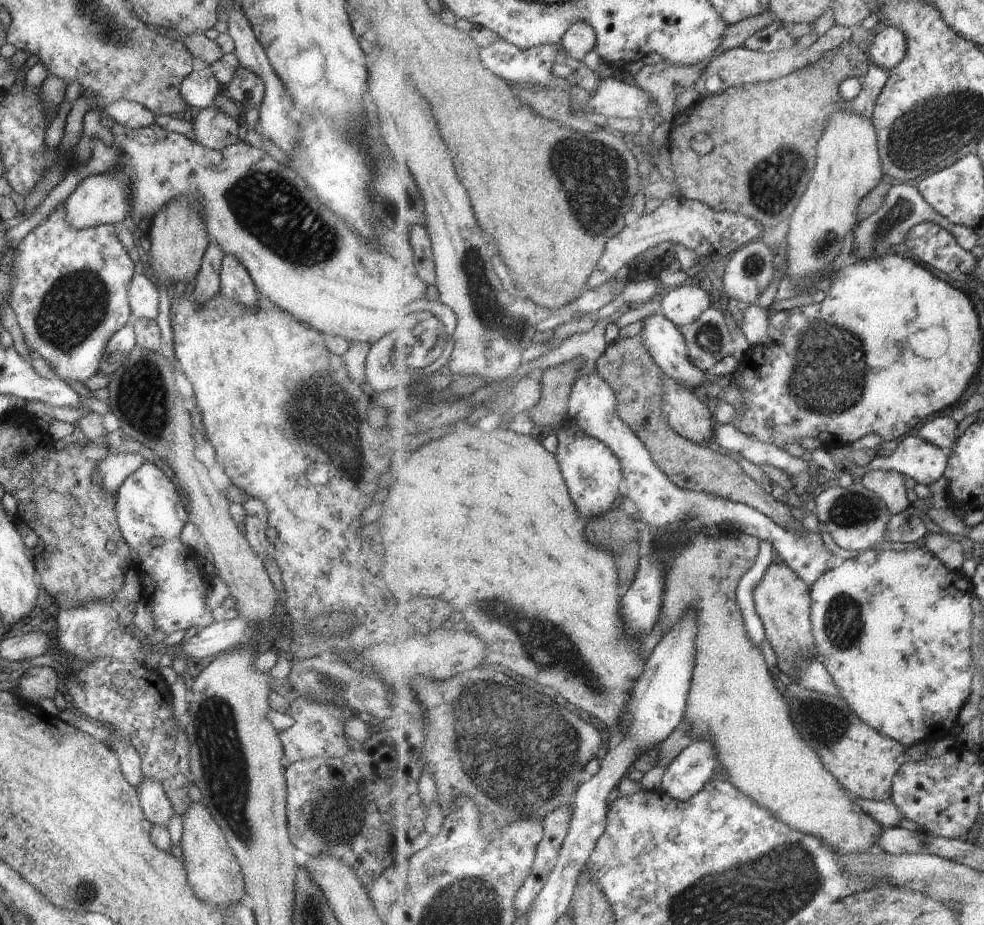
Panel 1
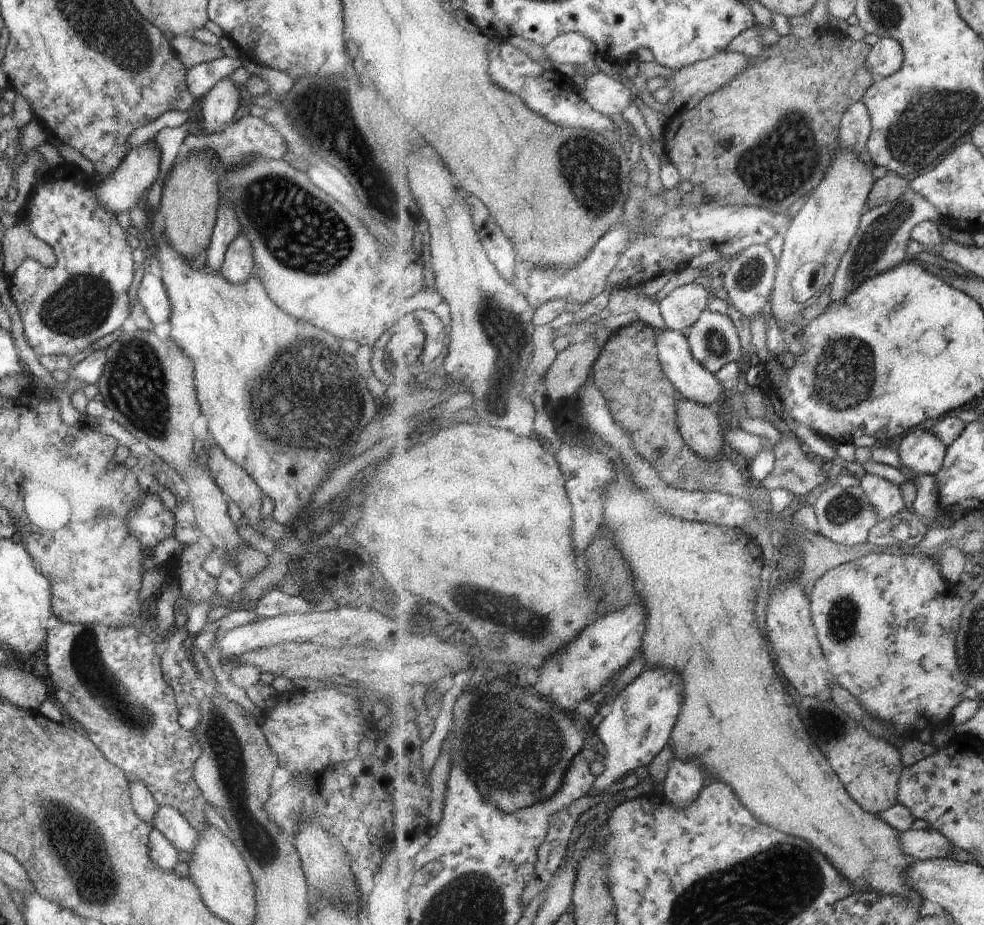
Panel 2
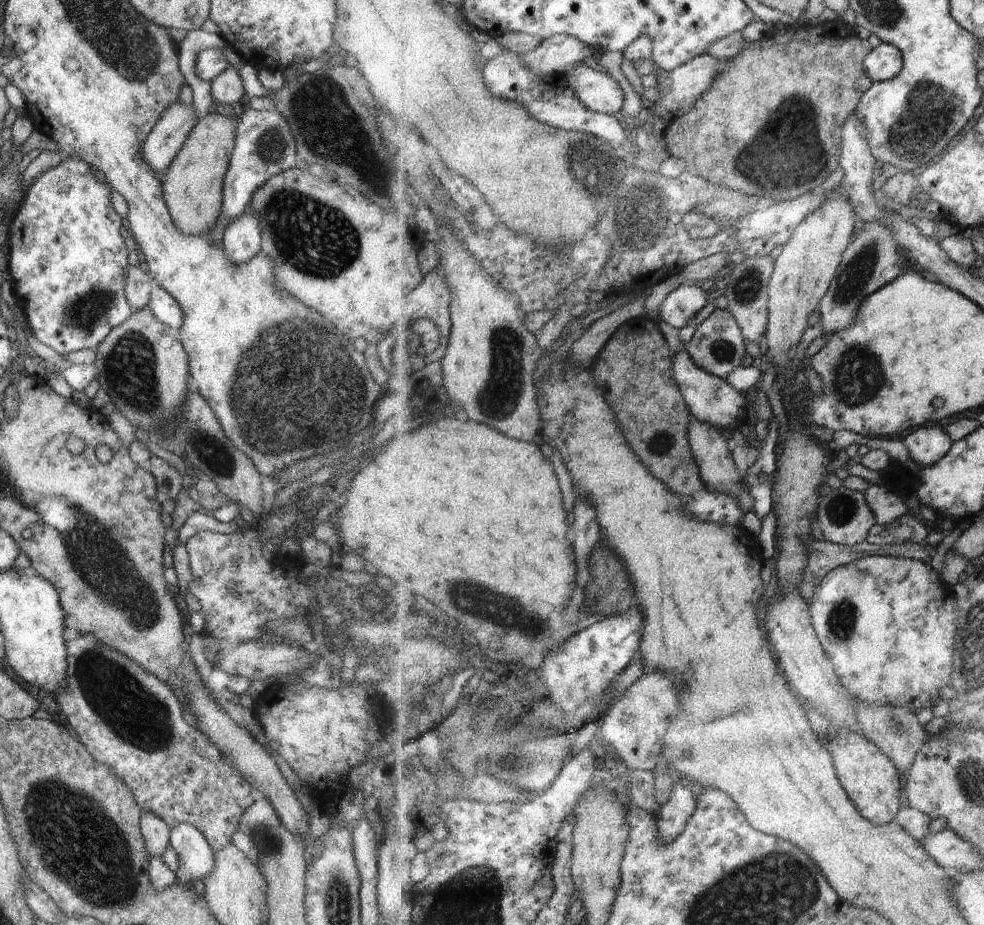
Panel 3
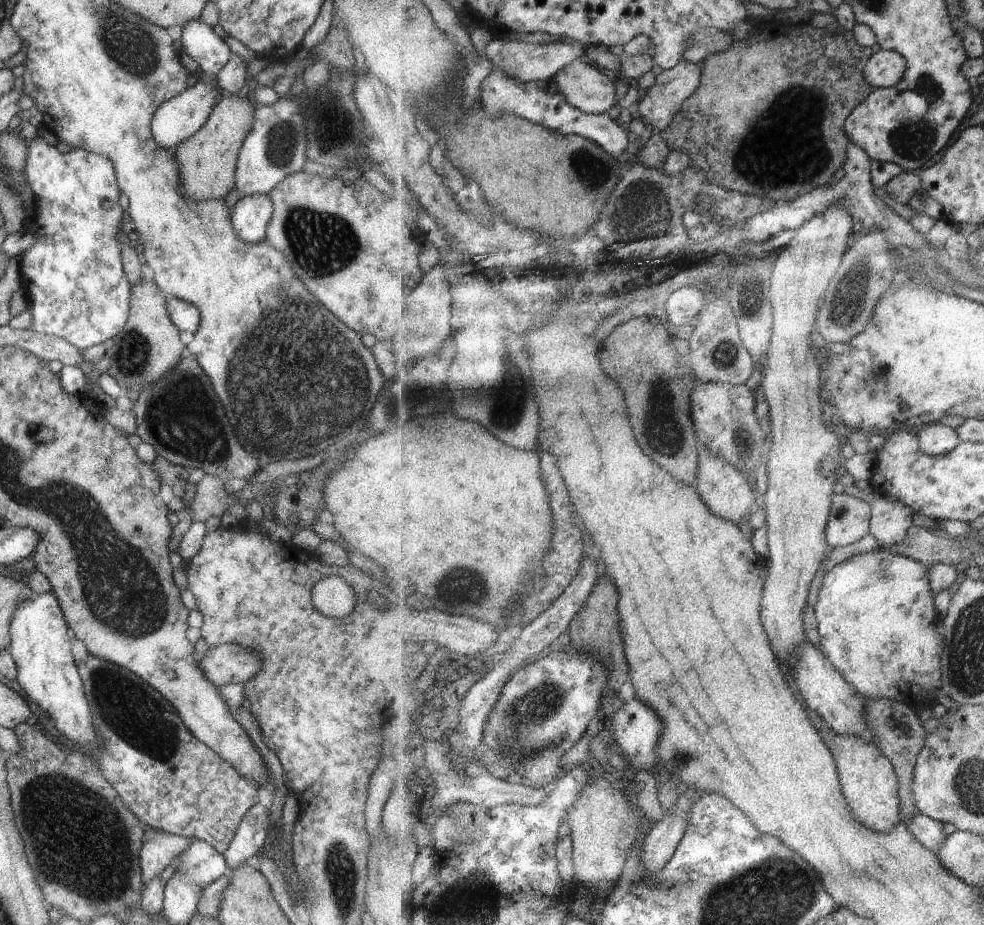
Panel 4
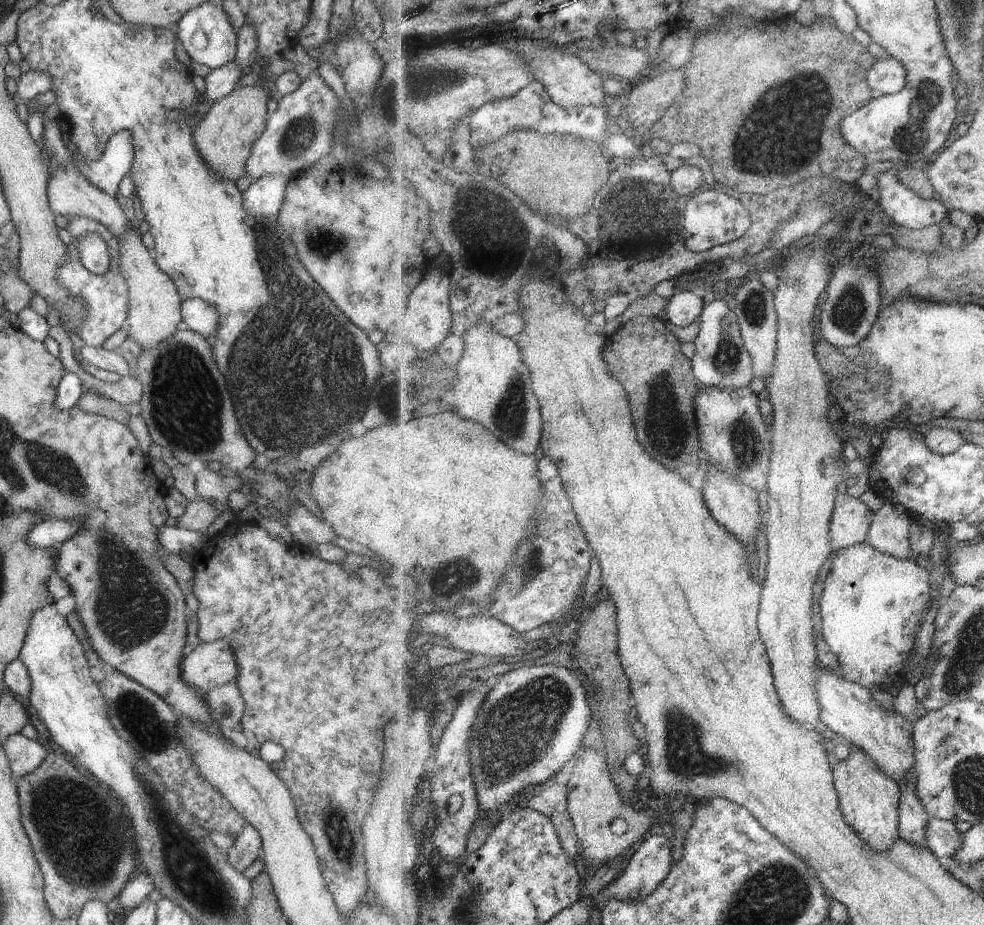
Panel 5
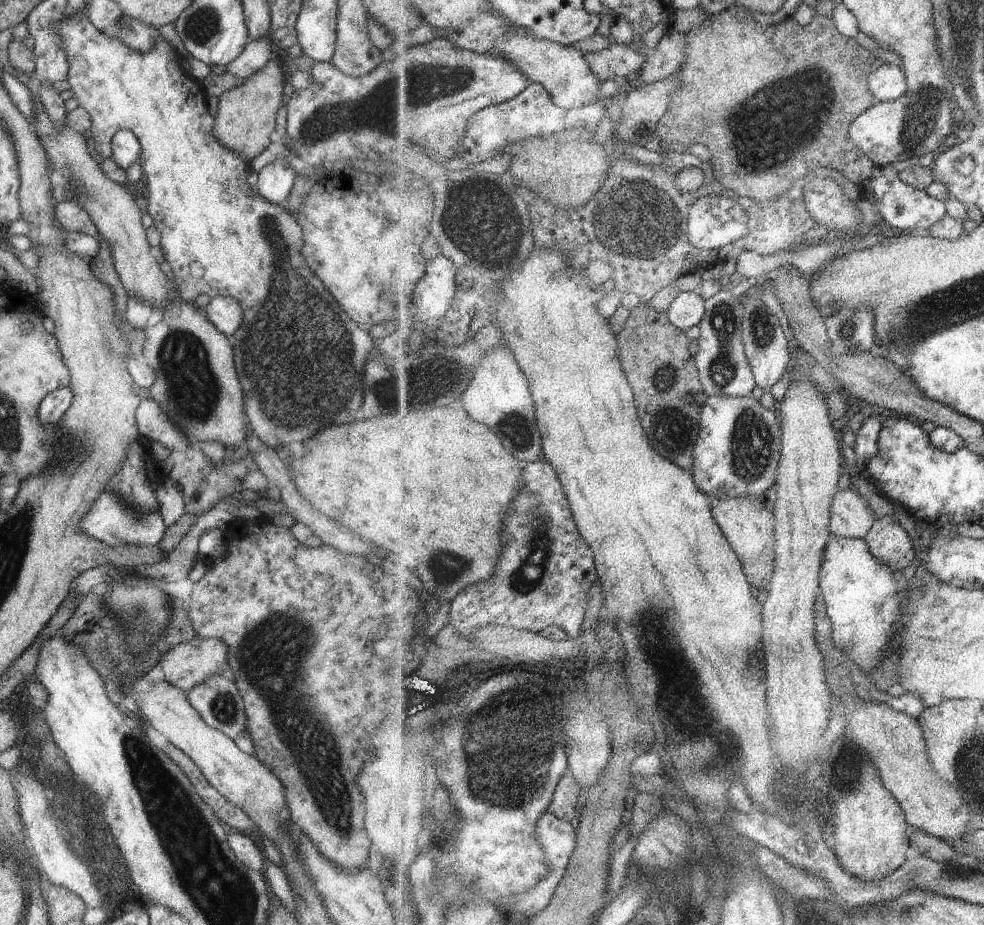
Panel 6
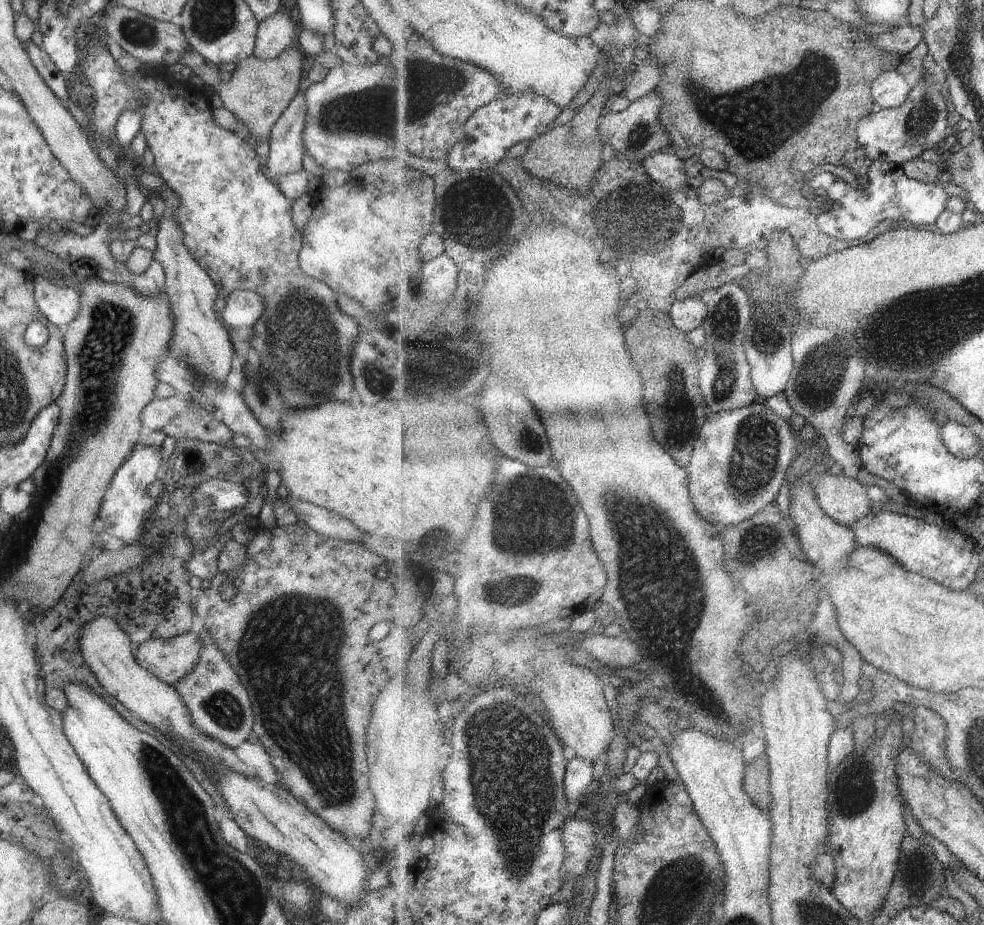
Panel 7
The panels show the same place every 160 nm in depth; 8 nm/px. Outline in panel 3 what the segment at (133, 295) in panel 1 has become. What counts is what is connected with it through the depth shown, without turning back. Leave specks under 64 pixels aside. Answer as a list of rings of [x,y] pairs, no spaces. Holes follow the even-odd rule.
[[[155,284],[150,288],[147,306],[151,309],[153,316],[169,328],[177,331],[183,324],[184,316],[179,304],[165,289]]]

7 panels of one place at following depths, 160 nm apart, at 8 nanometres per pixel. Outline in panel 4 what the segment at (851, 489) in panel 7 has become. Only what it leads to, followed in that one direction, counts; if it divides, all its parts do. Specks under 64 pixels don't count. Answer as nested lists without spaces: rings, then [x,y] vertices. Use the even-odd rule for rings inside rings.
[[[840,493],[833,494],[834,502],[826,528],[828,544],[849,546],[870,533],[872,506],[861,498]]]

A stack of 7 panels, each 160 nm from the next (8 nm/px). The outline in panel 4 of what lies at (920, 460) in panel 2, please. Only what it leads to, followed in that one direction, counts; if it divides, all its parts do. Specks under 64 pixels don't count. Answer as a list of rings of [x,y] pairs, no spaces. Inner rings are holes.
[[[933,424],[915,433],[918,436],[919,448],[931,456],[946,455],[954,451],[961,442],[956,429],[943,426],[943,424]]]

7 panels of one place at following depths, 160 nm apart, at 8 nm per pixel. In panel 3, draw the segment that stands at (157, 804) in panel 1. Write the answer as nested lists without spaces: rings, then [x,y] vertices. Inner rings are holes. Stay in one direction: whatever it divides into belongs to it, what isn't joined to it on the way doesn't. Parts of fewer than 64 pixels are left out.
[[[179,823],[170,828],[168,844],[178,856],[174,883],[192,888],[193,880],[203,880],[214,869],[213,850],[207,839],[190,824]]]

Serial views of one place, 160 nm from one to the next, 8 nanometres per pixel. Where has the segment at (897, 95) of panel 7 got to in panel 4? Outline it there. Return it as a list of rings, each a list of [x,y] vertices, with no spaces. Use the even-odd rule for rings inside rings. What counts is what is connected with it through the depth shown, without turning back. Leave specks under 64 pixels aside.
[[[879,48],[866,62],[864,73],[867,82],[873,87],[889,88],[903,80],[906,70],[906,60],[902,54]]]

